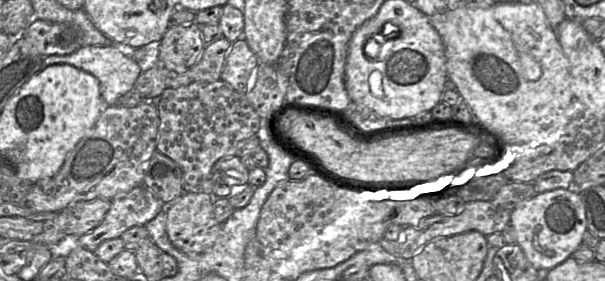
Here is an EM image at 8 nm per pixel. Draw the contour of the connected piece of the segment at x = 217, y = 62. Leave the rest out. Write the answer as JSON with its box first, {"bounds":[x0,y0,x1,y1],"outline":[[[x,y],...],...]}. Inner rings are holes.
{"bounds":[191,37,232,82],"outline":[[[225,37],[218,41],[205,45],[205,48],[196,62],[191,67],[193,82],[215,82],[221,78],[226,56],[231,48],[232,42]]]}

